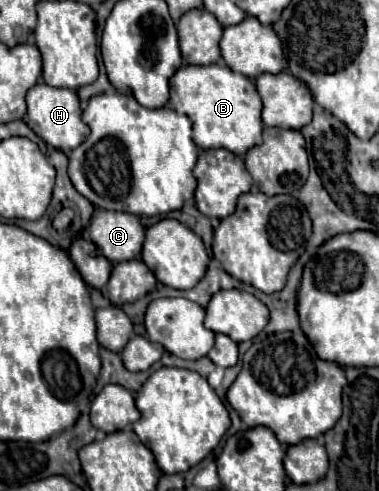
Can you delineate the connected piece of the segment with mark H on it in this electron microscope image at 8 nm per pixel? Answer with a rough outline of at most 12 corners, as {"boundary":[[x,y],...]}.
{"boundary":[[36,84],[24,122],[46,144],[74,150],[88,136],[78,94]]}

